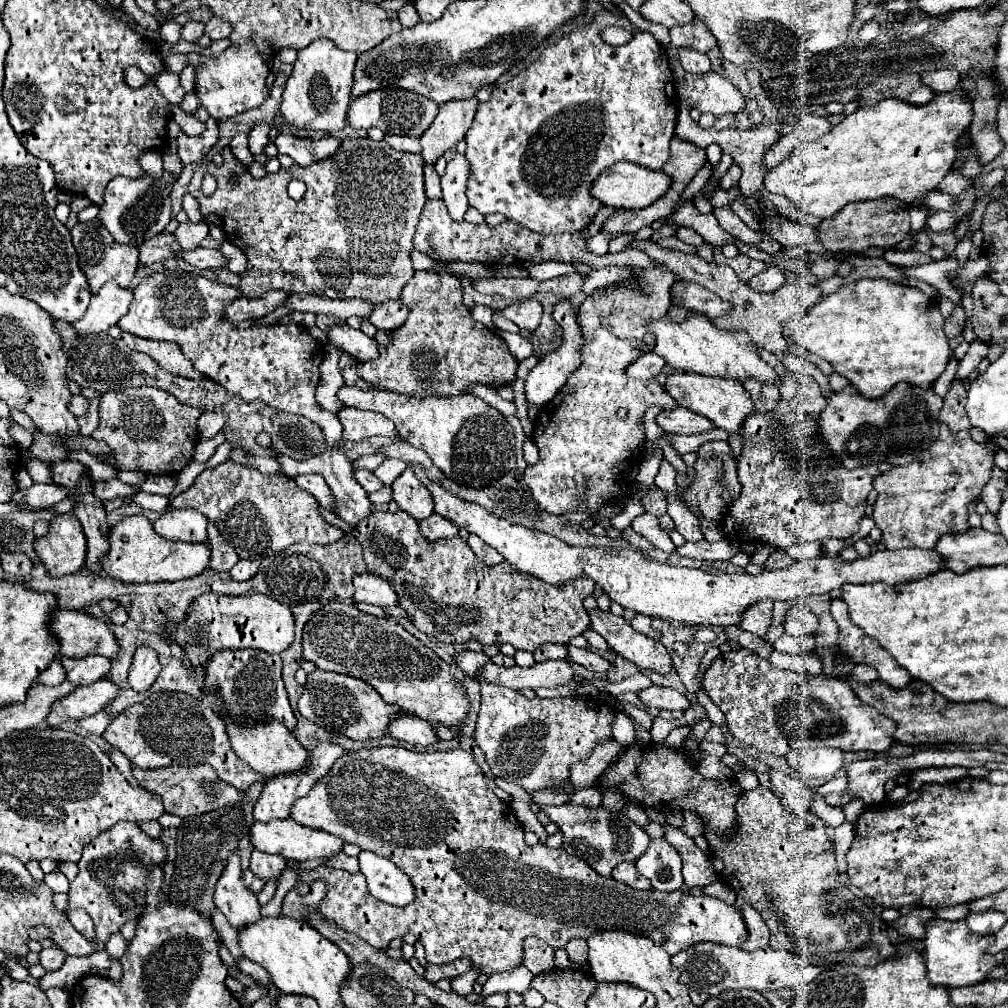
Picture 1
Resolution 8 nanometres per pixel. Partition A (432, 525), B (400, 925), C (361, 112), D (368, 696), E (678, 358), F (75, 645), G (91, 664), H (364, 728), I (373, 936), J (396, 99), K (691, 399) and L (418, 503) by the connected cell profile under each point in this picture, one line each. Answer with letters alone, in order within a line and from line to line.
A
B I
C J
D H
E
F
G
K
L

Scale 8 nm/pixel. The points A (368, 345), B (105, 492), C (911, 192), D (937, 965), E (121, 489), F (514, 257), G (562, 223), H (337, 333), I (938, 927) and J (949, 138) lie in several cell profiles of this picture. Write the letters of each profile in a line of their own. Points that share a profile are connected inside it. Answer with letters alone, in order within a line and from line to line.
A H
B E
C J
D I
F
G

